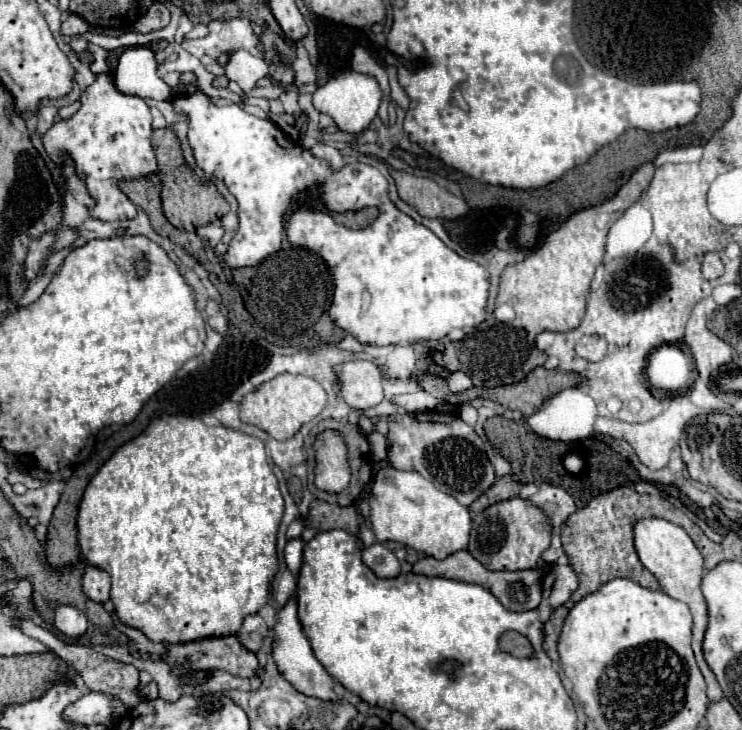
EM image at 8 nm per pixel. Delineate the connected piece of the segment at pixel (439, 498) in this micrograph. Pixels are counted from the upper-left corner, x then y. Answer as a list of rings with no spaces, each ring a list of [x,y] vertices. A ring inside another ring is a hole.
[[[380,468],[370,488],[370,524],[378,542],[400,542],[438,560],[464,550],[470,536],[468,508],[452,496],[440,492],[430,480],[418,472],[400,472],[396,468]]]

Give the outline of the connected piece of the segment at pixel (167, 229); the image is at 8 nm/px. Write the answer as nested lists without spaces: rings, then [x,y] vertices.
[[[136,178],[136,180],[124,180],[120,182],[120,190],[130,198],[130,202],[138,208],[142,208],[150,222],[152,228],[166,238],[172,238],[178,242],[180,230],[176,230],[164,216],[162,212],[162,202],[160,202],[160,186],[152,178]]]

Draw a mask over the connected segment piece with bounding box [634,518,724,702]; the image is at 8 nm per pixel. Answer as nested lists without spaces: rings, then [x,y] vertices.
[[[644,518],[644,520],[638,520],[634,524],[634,548],[638,552],[640,562],[656,576],[656,580],[660,584],[660,590],[666,592],[668,596],[688,604],[688,608],[690,608],[690,612],[694,616],[692,650],[696,654],[698,668],[700,668],[702,676],[706,678],[708,698],[712,702],[724,698],[714,672],[710,672],[708,664],[702,658],[702,638],[704,638],[704,630],[706,630],[706,624],[708,624],[708,608],[706,608],[706,600],[704,600],[702,590],[700,590],[700,582],[702,582],[702,576],[704,576],[702,554],[698,552],[694,542],[690,540],[690,536],[680,526],[676,526],[676,524],[672,524],[672,522],[664,520],[664,518]]]

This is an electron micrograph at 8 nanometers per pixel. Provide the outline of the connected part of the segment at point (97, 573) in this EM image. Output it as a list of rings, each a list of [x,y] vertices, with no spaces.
[[[88,566],[82,586],[84,586],[84,594],[90,600],[100,602],[100,604],[110,600],[110,576],[104,570]]]

